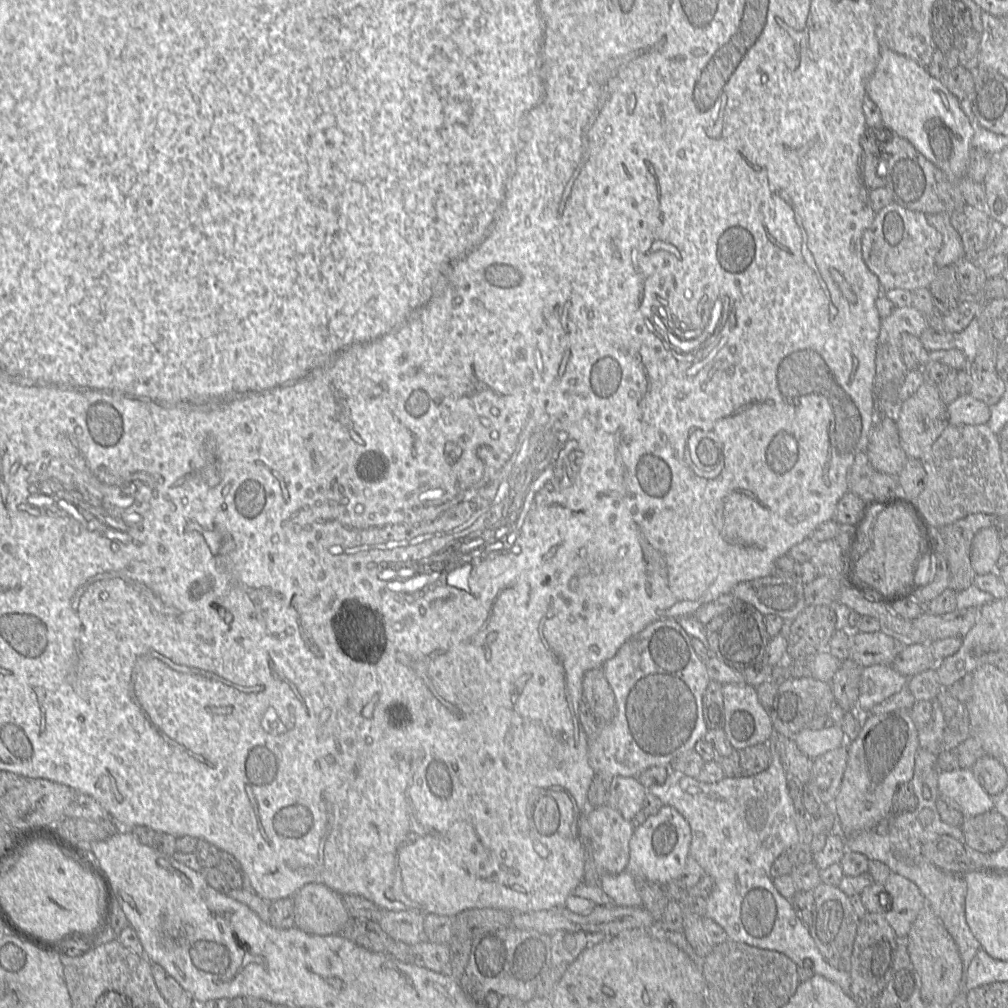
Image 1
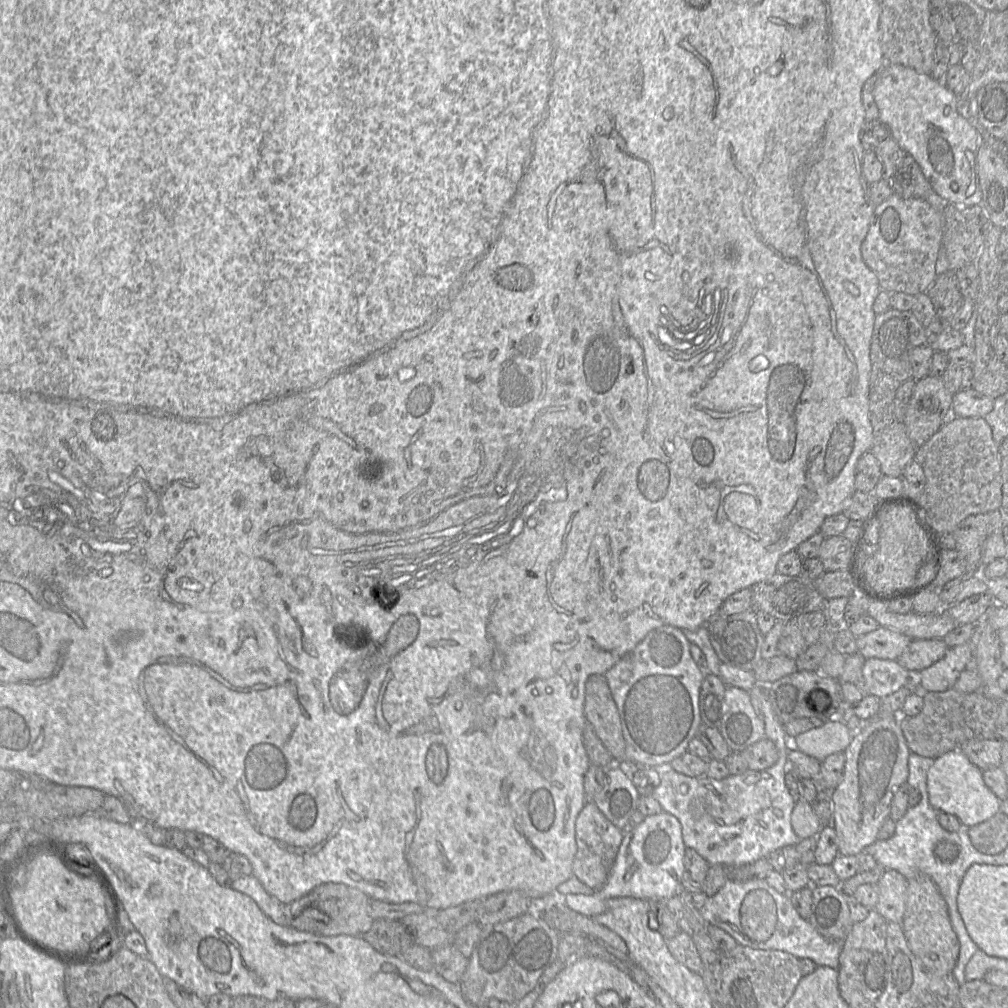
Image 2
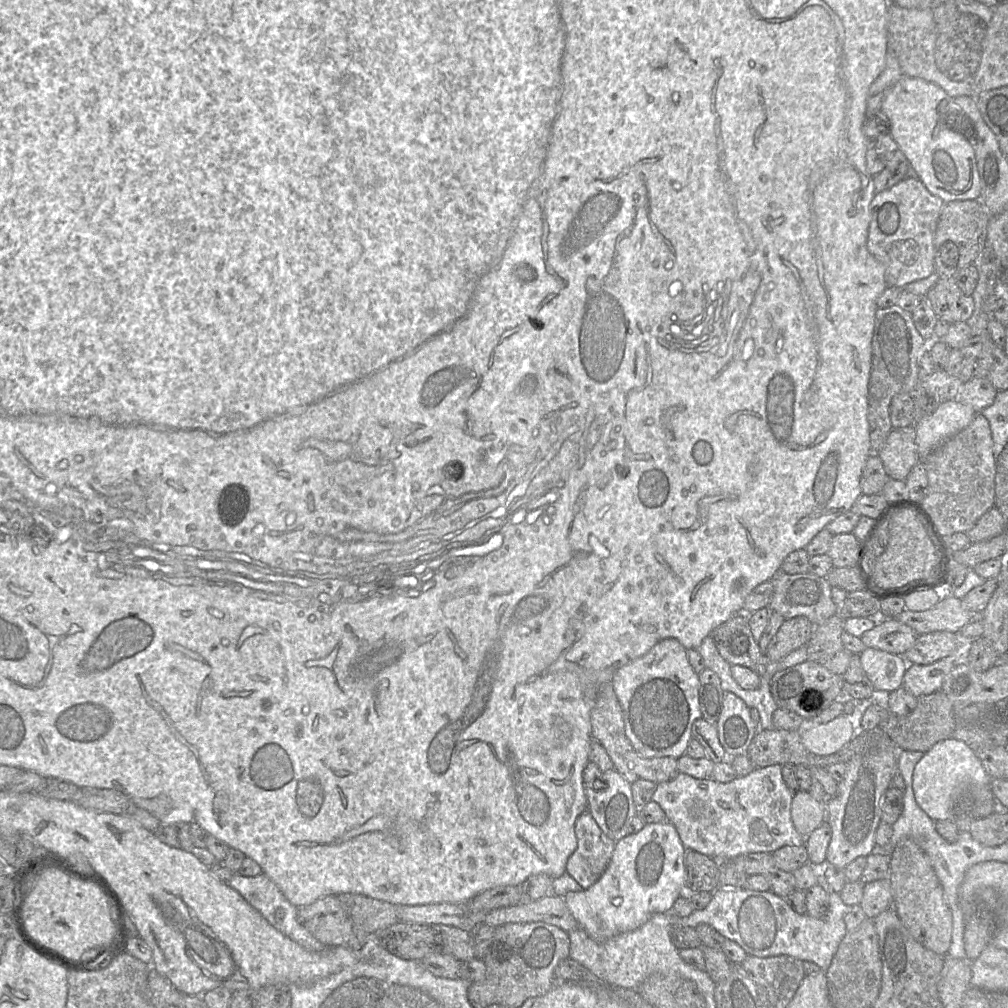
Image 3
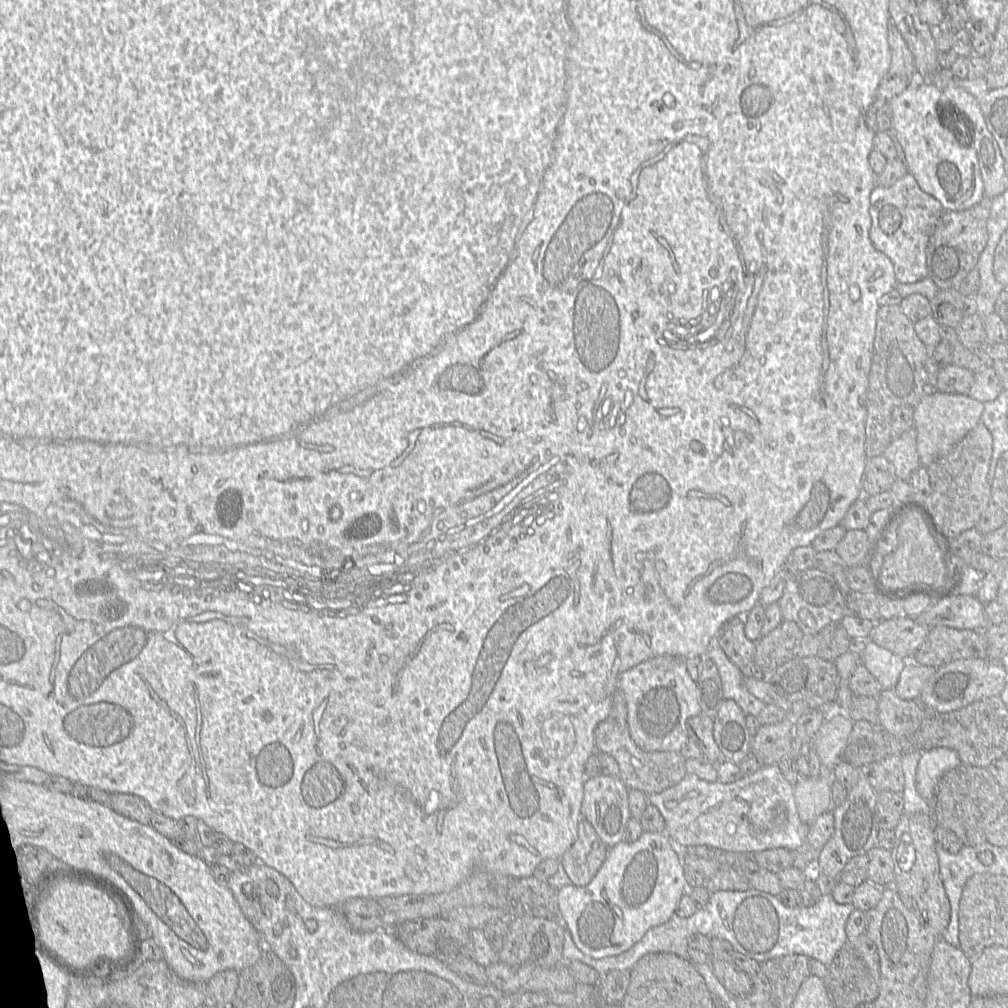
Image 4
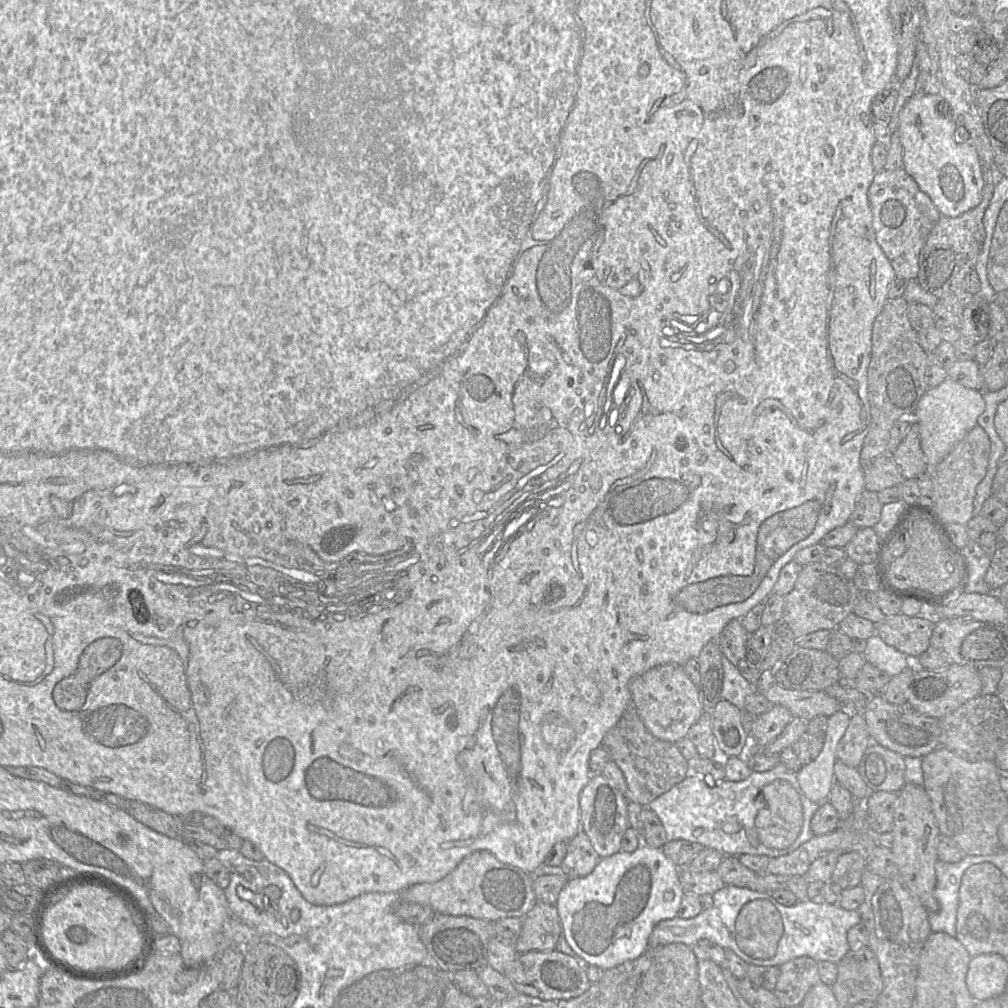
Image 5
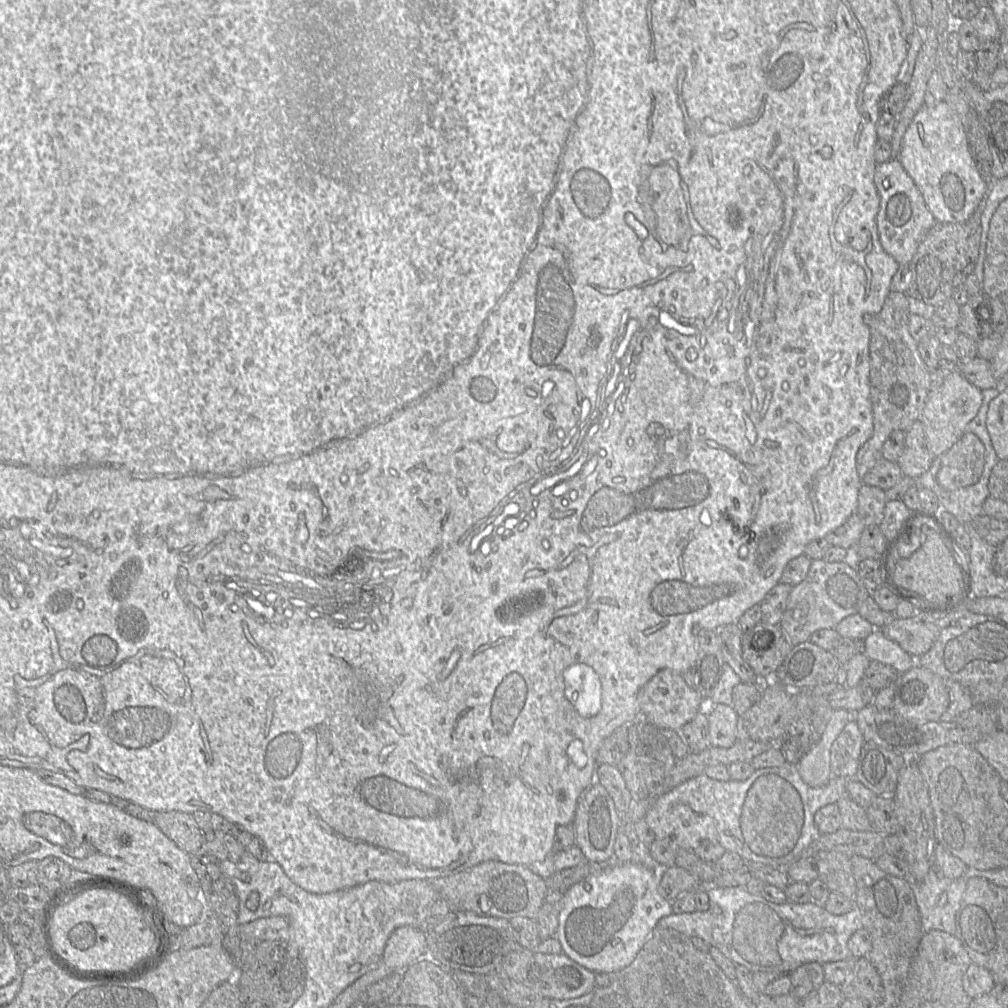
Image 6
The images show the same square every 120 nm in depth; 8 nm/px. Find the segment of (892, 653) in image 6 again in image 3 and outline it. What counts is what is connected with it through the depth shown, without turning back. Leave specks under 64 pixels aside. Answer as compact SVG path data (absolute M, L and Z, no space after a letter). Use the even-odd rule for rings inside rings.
M866 647L859 656L862 668L878 697L902 687L908 666L903 655Z

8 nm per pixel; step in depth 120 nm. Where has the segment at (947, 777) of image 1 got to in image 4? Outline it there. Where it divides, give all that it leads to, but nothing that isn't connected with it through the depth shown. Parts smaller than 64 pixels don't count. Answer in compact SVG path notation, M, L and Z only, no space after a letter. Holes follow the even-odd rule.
M939 747L923 752L916 770L916 790L930 806L932 816L938 781L960 764L958 753L949 748Z

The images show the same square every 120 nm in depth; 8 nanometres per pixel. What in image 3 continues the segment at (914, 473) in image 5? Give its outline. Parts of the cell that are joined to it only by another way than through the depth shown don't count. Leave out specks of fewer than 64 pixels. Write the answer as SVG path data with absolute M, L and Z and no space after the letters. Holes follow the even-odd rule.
M915 426L892 428L877 455L889 479L905 481L911 469L919 462Z

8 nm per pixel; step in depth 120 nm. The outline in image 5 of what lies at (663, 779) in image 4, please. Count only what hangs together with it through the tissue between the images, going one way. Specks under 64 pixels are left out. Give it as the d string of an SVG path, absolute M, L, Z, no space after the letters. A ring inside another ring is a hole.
M633 705L625 710L617 724L605 734L601 746L623 772L627 784L627 800L643 807L648 807L651 801L684 780L690 773L688 761L675 744L653 736Z

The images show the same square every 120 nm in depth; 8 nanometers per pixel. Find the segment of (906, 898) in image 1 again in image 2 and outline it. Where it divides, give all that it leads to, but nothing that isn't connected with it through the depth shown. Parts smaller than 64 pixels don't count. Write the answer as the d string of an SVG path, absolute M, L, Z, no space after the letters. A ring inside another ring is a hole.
M885 869L876 886L878 902L874 908L887 922L901 924L906 908L908 879L895 870Z

